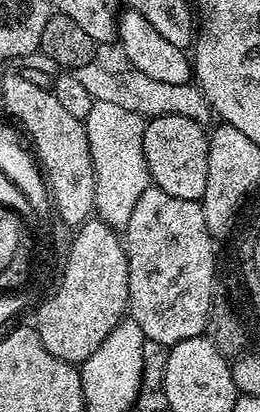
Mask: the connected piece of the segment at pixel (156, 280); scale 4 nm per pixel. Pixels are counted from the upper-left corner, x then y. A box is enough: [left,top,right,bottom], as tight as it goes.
[125,185,217,348]

